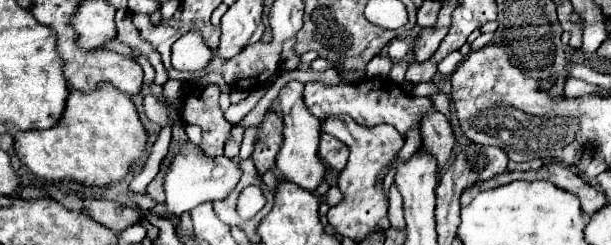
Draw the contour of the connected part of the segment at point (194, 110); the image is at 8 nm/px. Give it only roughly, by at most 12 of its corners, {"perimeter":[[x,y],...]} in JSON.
{"perimeter":[[218,85],[186,94],[182,122],[202,128],[200,148],[224,154],[232,130],[218,107]]}

